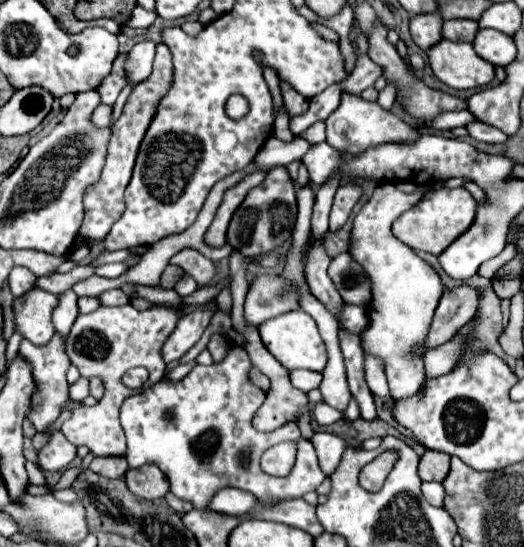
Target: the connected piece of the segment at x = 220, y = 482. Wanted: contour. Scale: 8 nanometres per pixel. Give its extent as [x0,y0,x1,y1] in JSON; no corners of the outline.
[121,347,325,509]

